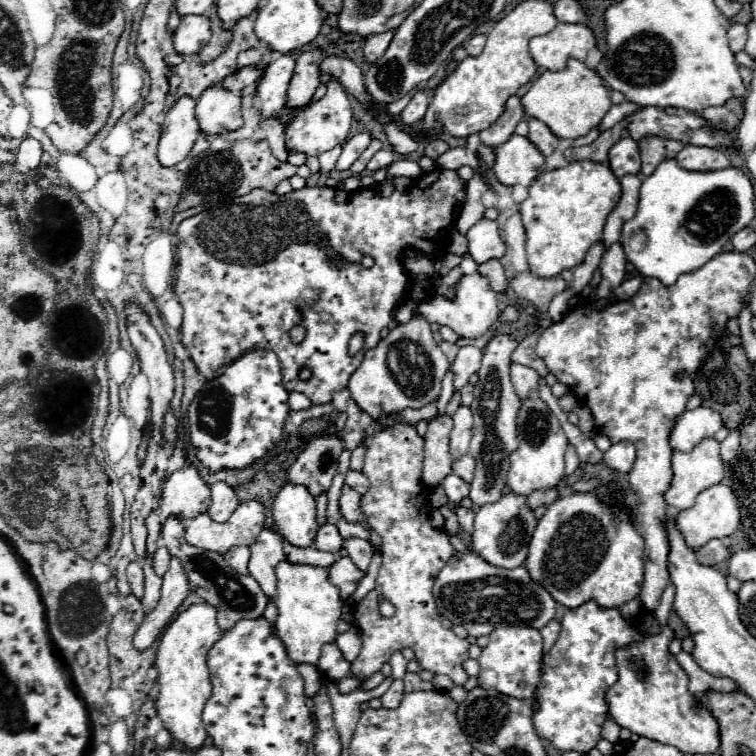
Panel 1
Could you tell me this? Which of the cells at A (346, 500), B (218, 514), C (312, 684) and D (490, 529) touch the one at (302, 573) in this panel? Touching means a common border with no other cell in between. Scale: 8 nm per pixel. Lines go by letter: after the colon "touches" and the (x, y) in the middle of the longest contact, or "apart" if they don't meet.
A: apart
B: apart
C: touches (307, 663)
D: apart

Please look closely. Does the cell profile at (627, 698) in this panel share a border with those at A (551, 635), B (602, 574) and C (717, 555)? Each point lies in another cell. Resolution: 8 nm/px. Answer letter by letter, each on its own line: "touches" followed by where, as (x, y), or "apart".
A: apart
B: apart
C: apart

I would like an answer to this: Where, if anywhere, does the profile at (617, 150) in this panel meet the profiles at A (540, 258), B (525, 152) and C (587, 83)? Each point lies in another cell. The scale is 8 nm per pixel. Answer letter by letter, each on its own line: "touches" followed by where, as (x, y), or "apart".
A: touches (612, 171)
B: apart
C: apart

